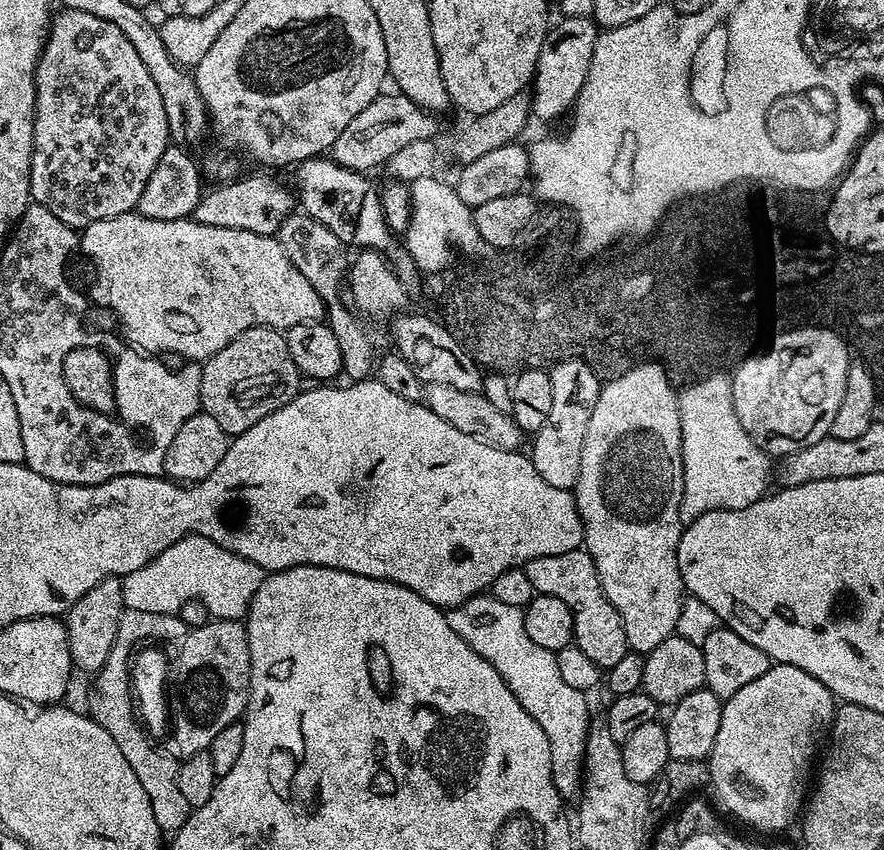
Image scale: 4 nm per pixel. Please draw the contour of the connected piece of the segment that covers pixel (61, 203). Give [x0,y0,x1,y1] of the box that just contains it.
[30,8,170,230]

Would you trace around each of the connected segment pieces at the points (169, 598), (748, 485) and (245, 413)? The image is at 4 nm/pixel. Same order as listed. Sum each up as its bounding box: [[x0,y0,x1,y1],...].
[[121,536,266,621],[678,374,774,522],[200,328,302,438]]

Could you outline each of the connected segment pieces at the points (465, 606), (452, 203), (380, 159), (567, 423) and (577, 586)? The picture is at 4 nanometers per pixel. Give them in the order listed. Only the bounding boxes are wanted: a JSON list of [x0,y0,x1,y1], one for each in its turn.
[[446,594,589,802],[402,174,482,274],[330,92,438,172],[530,360,602,490],[522,550,630,670]]

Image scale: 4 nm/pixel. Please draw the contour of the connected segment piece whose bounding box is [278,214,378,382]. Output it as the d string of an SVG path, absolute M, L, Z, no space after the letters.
M304 214L301 217L301 220L289 218L282 222L278 231L282 250L286 250L290 262L298 266L298 271L306 277L306 282L310 282L310 286L314 286L314 290L318 290L318 294L324 299L326 322L330 330L334 330L334 338L338 338L338 347L342 349L343 375L348 376L347 379L352 382L371 377L378 352L372 349L372 340L368 337L367 330L360 325L361 317L347 303L344 305L340 301L340 287L345 287L350 271L349 249L338 238L338 234L334 234L334 230L322 226L322 222L318 222L313 216Z

